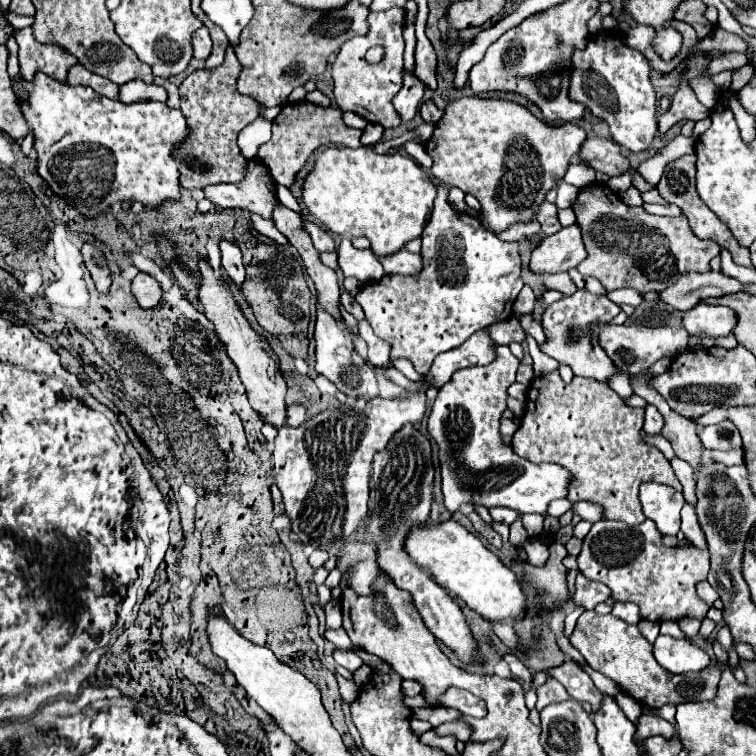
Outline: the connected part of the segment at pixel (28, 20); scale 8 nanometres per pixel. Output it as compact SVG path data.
M12 12L7 13L5 16L8 23L13 27L13 29L17 30L31 26L34 22L34 17L16 15Z

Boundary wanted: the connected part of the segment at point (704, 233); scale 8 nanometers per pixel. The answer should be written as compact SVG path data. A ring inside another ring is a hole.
M684 155L684 157L668 163L666 169L664 169L664 173L662 173L660 183L656 185L656 189L660 191L660 195L662 195L666 201L670 201L670 203L674 203L674 205L678 205L678 207L682 209L682 213L688 217L690 229L692 229L692 233L694 233L696 237L716 241L720 247L724 247L724 249L728 249L728 251L732 253L732 259L734 259L736 265L752 267L752 263L748 261L748 249L742 249L742 247L738 245L738 241L732 237L732 233L728 231L728 227L726 227L726 225L720 225L720 219L718 219L718 217L708 209L708 205L704 205L704 201L700 199L700 195L698 195L698 191L696 191L696 167L694 167L694 163L696 163L696 157L694 157L694 155Z

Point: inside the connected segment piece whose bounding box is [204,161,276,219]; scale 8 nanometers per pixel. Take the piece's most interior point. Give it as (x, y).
(256, 193)

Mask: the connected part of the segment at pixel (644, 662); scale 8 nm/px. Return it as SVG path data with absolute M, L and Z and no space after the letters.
M584 611L572 633L572 645L584 655L586 663L614 679L624 693L634 697L646 707L662 707L664 703L684 703L684 701L704 701L716 695L716 685L720 681L718 663L712 661L712 671L698 671L686 675L672 675L660 669L652 657L652 645L640 635L636 625L630 625L612 615L596 615L594 611Z

